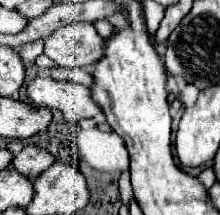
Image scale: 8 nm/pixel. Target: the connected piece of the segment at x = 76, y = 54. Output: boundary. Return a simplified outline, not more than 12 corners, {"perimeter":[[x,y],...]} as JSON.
{"perimeter":[[90,22],[58,28],[44,40],[56,66],[90,66],[102,38]]}

